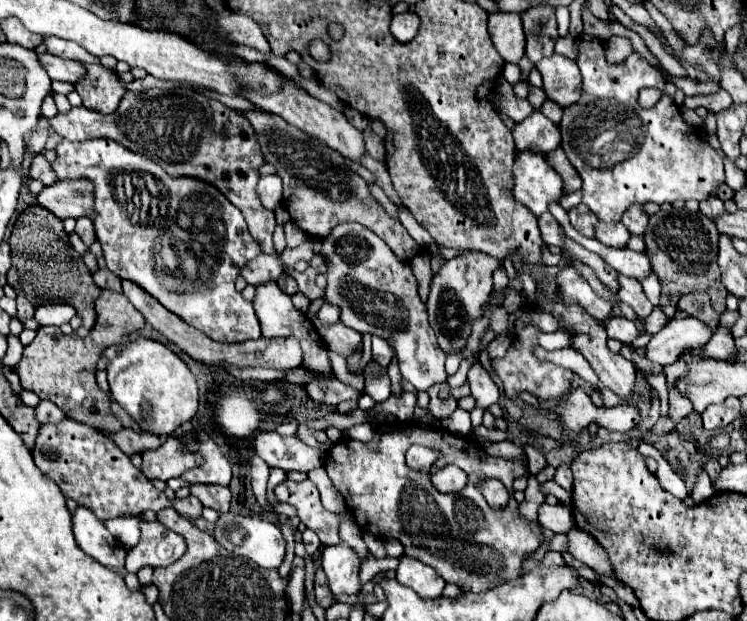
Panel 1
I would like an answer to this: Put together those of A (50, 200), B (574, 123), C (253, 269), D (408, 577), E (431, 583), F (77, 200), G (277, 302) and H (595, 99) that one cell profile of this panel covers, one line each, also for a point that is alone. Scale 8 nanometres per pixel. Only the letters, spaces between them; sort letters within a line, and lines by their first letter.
A F
B H
C
D E
G

